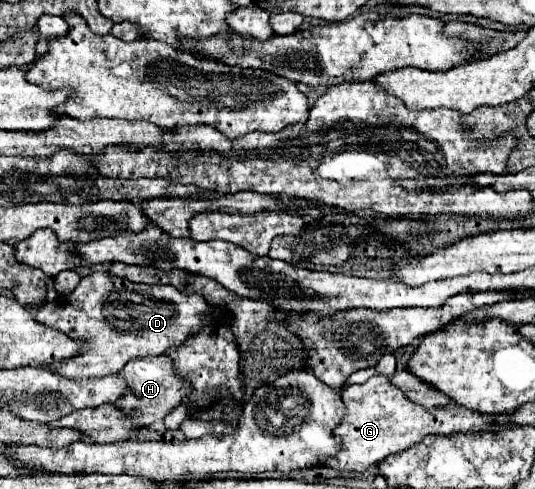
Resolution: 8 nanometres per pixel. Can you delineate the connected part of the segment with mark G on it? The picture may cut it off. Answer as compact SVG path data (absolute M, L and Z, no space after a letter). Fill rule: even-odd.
M371 376L365 384L351 384L341 394L347 414L343 416L343 422L335 428L335 436L341 438L341 450L331 456L323 458L321 464L335 468L335 470L347 470L347 472L365 472L369 466L375 466L383 462L389 454L399 454L415 444L421 442L425 436L435 434L453 434L453 432L471 432L471 430L487 430L489 428L489 416L469 412L463 406L453 408L435 408L425 410L423 406L417 406L409 402L403 392L389 382L387 376Z

